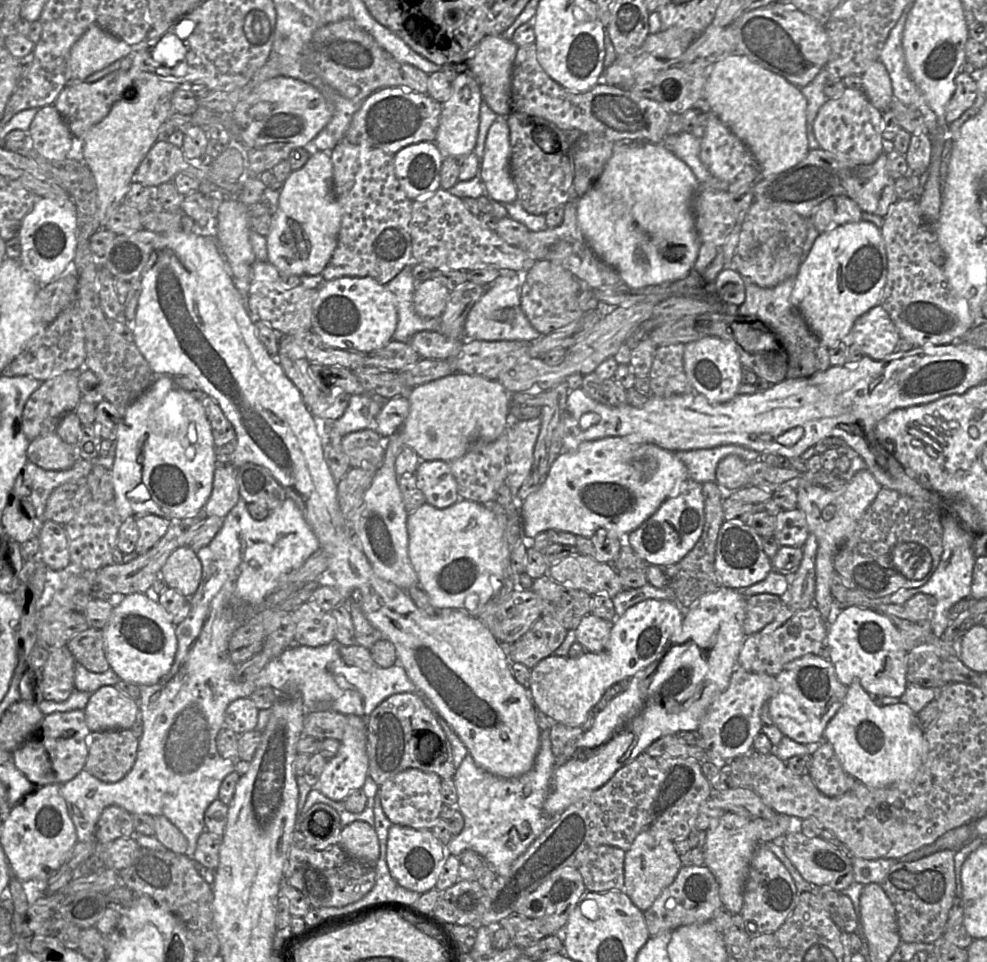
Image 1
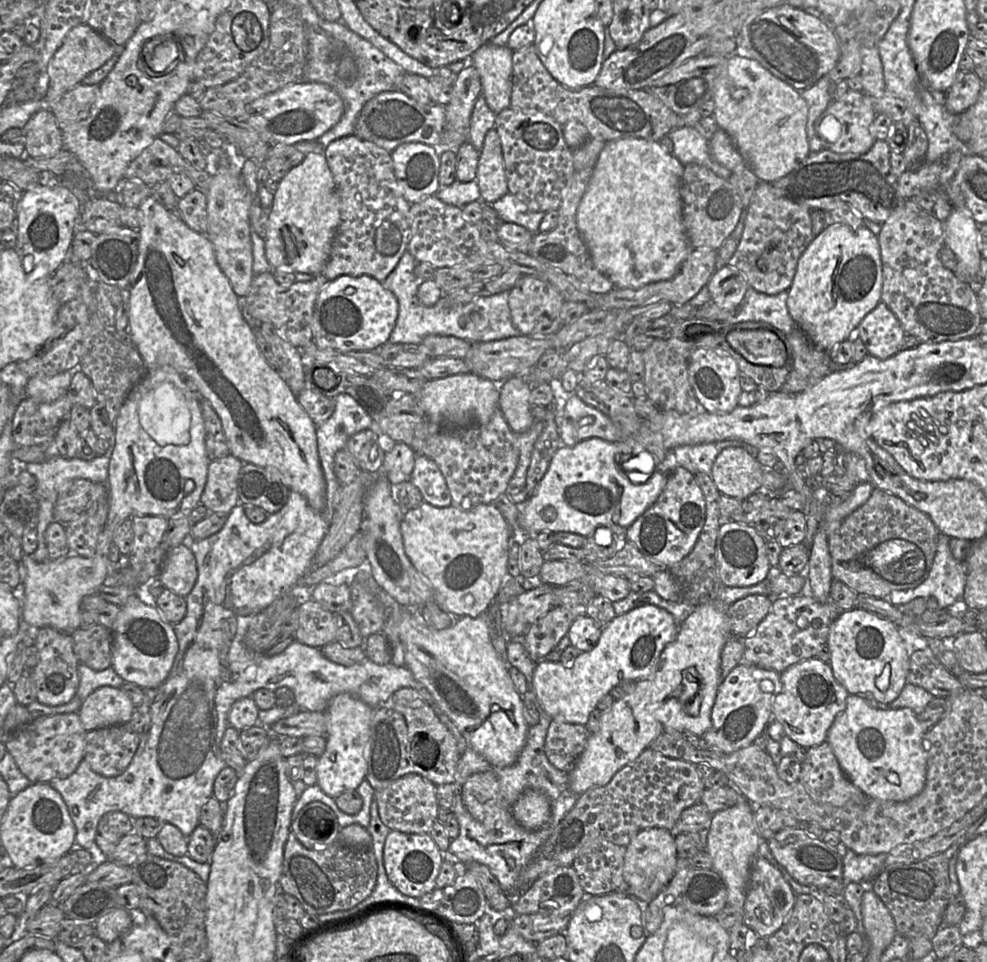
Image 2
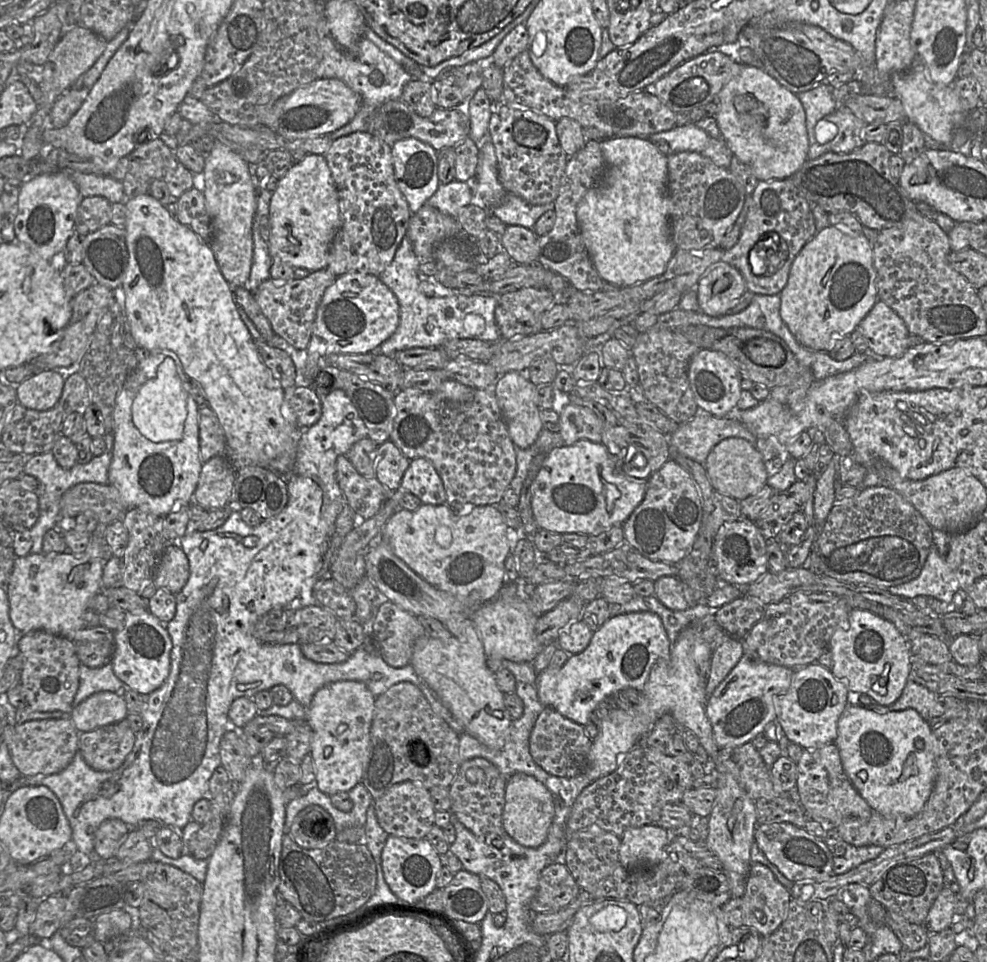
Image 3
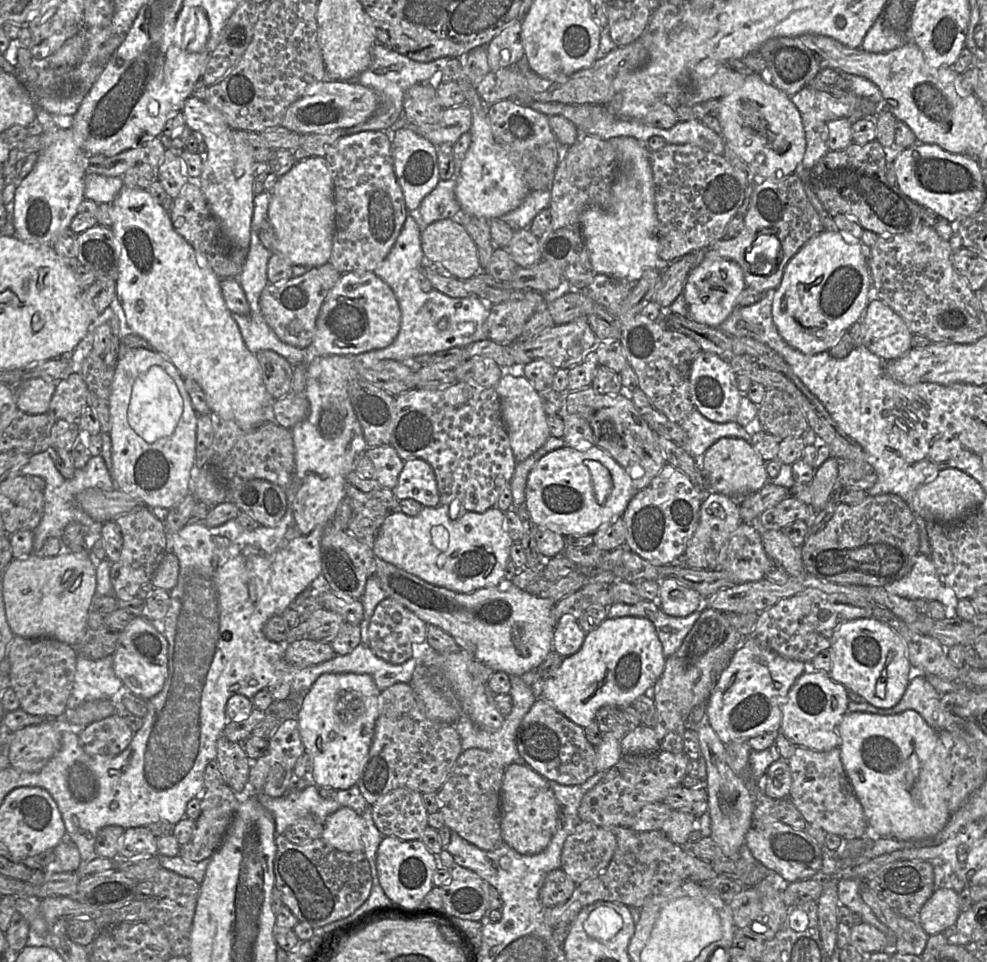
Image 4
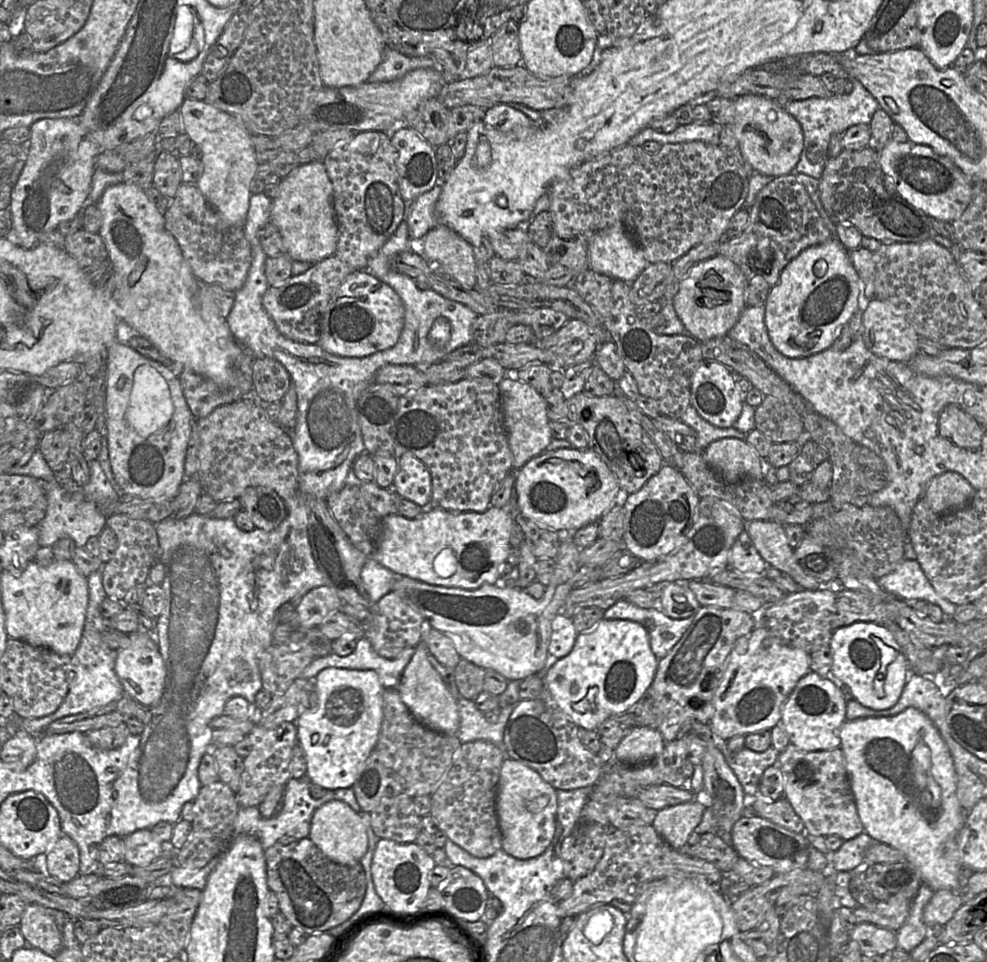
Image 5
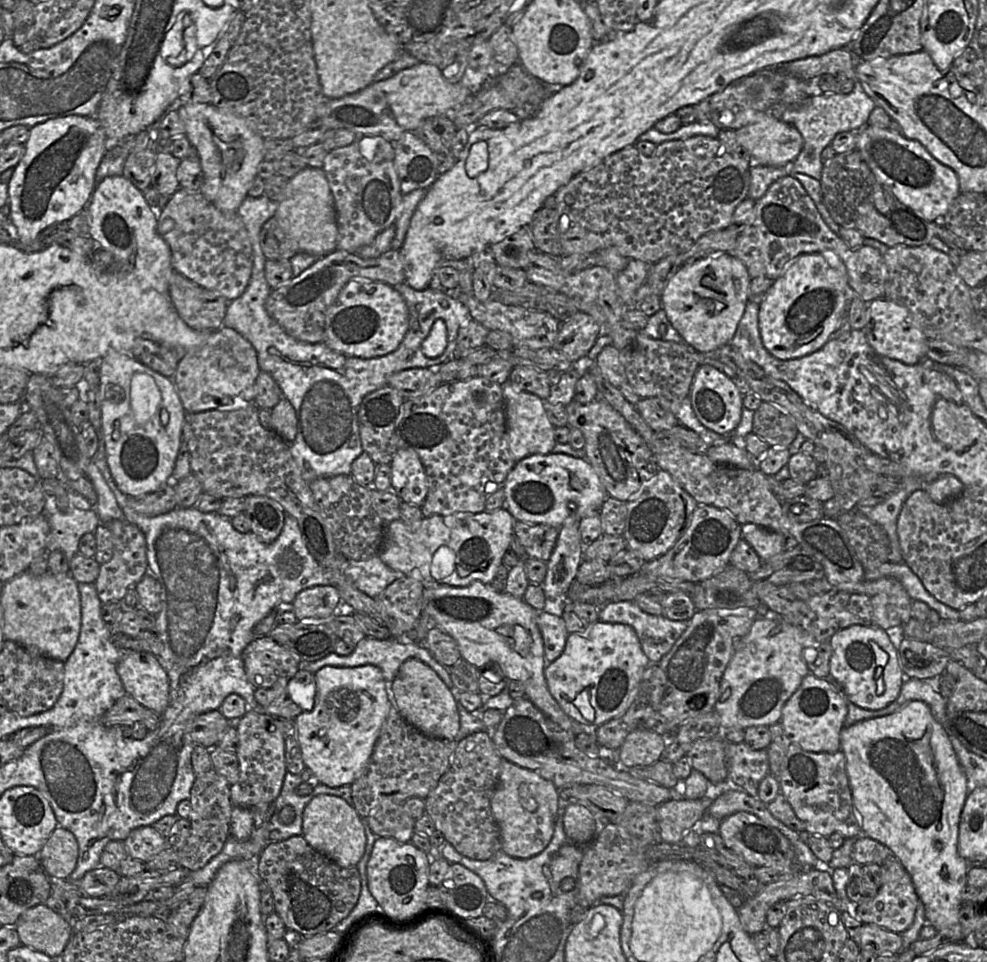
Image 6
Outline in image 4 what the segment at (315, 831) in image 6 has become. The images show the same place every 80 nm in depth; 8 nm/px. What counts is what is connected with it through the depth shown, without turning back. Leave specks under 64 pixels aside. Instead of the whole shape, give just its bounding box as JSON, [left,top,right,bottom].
[321,806,364,852]

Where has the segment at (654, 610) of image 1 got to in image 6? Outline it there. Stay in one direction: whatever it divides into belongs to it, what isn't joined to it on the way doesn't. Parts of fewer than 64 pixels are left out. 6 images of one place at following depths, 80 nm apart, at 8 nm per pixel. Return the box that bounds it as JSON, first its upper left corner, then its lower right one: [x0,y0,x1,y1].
[544,620,649,726]

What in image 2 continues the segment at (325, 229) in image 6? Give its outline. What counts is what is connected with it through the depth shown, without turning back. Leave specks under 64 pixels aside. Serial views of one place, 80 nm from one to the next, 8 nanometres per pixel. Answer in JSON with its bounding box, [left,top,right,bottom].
[265,153,340,275]

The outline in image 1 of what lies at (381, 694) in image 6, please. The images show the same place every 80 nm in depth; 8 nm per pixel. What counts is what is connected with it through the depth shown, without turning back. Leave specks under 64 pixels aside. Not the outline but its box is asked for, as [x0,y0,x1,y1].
[316,732,367,802]

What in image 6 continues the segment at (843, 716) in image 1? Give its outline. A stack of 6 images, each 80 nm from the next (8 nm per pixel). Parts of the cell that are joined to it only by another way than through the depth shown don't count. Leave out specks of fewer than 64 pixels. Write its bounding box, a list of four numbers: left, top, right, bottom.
[840,701,968,942]

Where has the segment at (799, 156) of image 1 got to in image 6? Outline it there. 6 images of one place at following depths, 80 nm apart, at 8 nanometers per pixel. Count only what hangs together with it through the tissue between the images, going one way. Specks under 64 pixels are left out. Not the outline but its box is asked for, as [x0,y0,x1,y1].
[735,112,804,167]

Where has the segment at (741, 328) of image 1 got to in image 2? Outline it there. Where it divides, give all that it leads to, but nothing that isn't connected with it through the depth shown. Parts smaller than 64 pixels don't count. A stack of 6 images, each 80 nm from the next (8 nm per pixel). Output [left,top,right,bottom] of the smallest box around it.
[726,330,787,367]

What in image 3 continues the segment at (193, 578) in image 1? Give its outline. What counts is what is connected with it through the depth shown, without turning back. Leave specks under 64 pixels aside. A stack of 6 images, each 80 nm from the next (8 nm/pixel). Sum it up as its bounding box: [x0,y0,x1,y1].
[153,543,190,594]

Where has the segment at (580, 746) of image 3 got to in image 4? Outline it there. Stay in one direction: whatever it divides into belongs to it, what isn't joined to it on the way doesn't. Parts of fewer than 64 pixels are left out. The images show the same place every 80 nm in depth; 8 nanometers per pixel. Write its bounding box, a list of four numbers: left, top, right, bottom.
[516,698,597,785]

